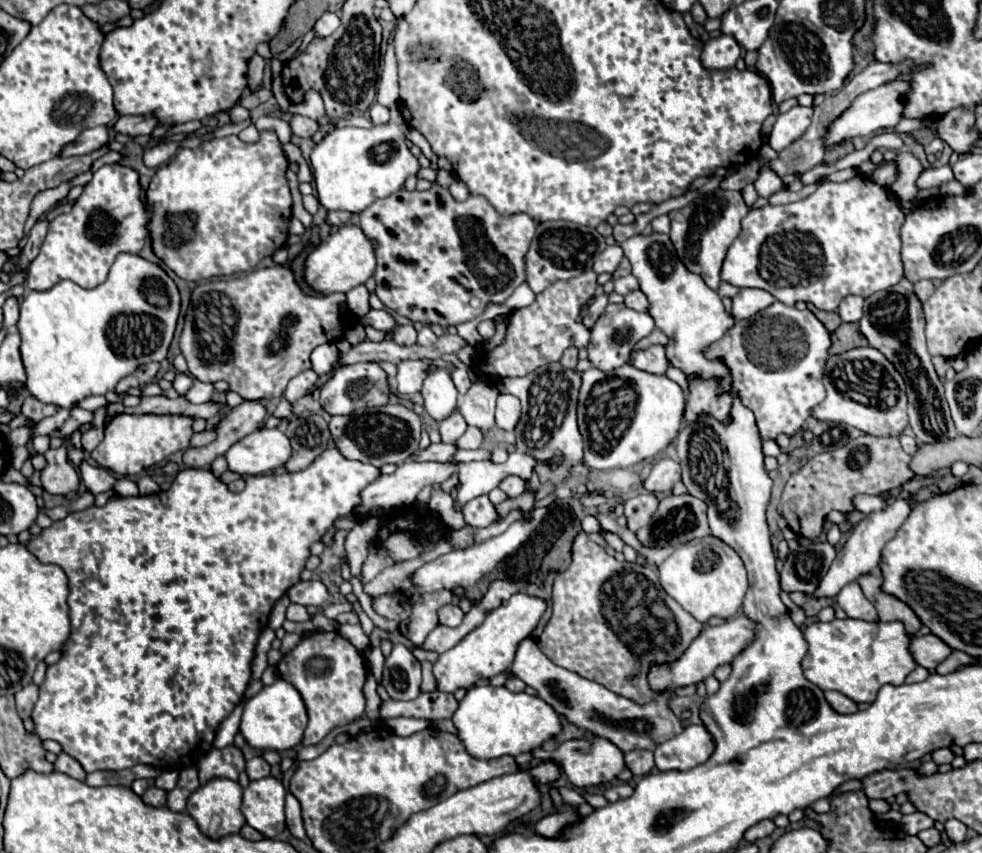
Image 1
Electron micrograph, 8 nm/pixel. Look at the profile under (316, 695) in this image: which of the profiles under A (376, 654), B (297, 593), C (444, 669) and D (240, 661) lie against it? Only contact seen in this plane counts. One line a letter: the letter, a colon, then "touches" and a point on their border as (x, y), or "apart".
A: touches (366, 662)
B: apart
C: apart
D: apart

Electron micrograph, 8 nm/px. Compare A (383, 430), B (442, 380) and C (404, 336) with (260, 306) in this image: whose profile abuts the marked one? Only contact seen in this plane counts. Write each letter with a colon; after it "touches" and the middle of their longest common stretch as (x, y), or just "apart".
A: apart
B: apart
C: apart

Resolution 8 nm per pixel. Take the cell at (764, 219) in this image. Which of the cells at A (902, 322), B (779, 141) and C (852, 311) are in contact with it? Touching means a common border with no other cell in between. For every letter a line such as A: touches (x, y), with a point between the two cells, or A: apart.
A: touches (885, 289)
B: apart
C: touches (847, 296)

